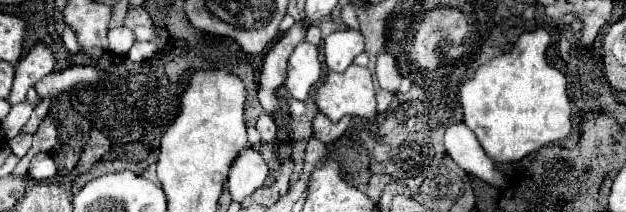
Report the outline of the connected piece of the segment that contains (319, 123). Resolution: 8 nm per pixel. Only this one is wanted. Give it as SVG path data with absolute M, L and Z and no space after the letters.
M318 114L318 116L314 118L314 138L318 138L318 140L324 142L324 144L330 144L330 142L338 140L338 138L348 130L350 124L352 124L352 118L350 118L350 116L344 116L338 124L332 124L332 122L328 120L328 116Z

